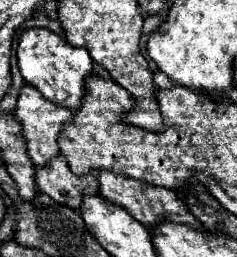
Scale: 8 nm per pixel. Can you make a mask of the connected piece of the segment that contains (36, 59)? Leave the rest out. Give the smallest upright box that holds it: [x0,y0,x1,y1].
[16,29,94,109]

